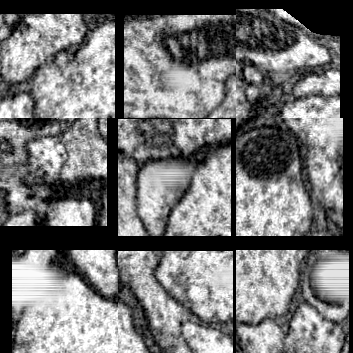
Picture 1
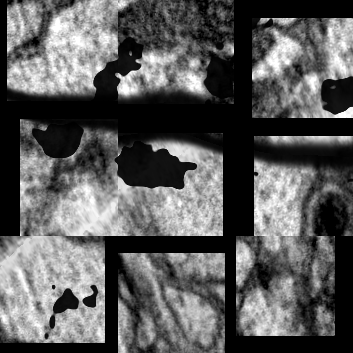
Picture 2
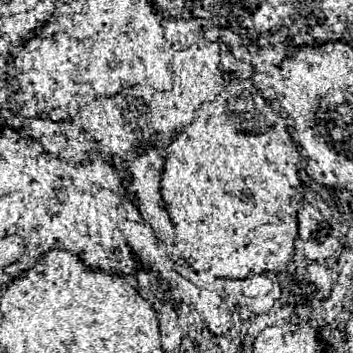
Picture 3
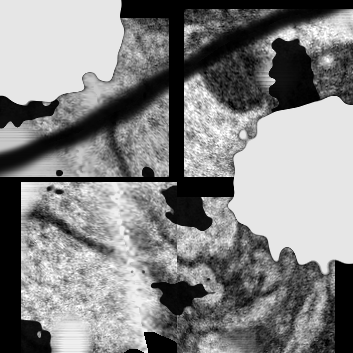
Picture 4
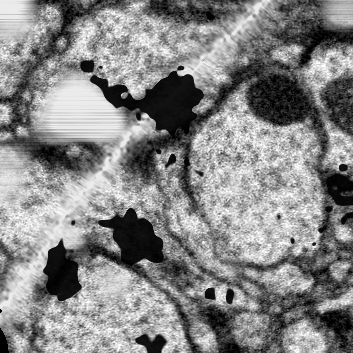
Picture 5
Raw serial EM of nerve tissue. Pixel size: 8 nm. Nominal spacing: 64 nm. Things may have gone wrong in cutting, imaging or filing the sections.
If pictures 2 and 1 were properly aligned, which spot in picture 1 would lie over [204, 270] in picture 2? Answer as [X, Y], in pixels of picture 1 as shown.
[227, 309]

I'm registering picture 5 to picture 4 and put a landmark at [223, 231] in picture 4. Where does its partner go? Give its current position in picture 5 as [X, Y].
[306, 237]

